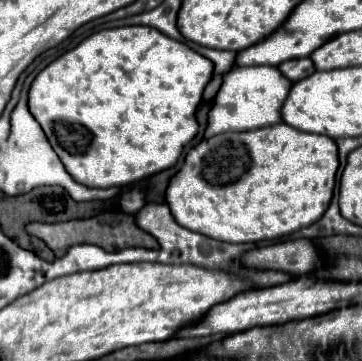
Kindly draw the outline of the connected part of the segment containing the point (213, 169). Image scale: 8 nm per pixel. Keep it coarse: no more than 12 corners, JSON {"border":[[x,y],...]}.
{"border":[[285,122],[207,138],[165,200],[221,242],[311,226],[337,144]]}

